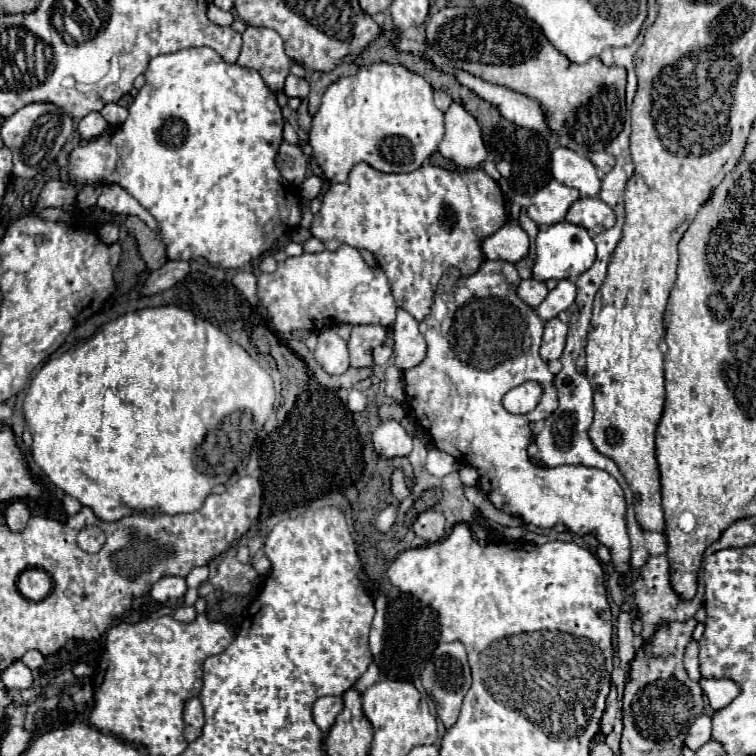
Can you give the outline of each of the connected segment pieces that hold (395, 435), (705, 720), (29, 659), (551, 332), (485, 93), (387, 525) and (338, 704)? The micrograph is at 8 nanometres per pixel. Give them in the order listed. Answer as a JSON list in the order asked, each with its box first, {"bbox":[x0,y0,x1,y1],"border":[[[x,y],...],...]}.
[{"bbox":[373,420,413,458],"border":[[[387,420],[377,426],[373,432],[375,452],[383,458],[397,458],[407,456],[413,448],[413,438],[397,420]]]},{"bbox":[685,714,711,750],"border":[[[707,714],[699,716],[693,726],[689,728],[689,734],[687,734],[687,740],[685,740],[685,746],[689,746],[691,750],[699,750],[705,742],[711,740],[711,718]]]},{"bbox":[21,650,45,670],"border":[[[31,650],[31,652],[27,652],[27,654],[21,658],[21,662],[23,662],[23,664],[27,664],[31,670],[35,670],[35,668],[41,668],[41,666],[45,664],[45,658],[43,658],[43,654],[41,654],[41,652]]]},{"bbox":[541,318,567,362],"border":[[[551,318],[545,324],[545,332],[543,332],[543,342],[541,342],[541,358],[545,362],[551,360],[559,360],[565,348],[565,336],[567,336],[567,324],[561,322],[559,318]]]},{"bbox":[453,70,547,130],"border":[[[453,70],[453,76],[457,78],[459,84],[467,86],[479,98],[483,98],[491,106],[495,106],[499,110],[499,114],[503,118],[507,118],[509,122],[529,128],[529,130],[545,130],[547,128],[547,124],[543,120],[543,110],[539,108],[539,104],[535,104],[535,100],[531,100],[519,92],[513,92],[509,88],[489,84],[465,70]]]},{"bbox":[377,506,397,534],"border":[[[387,506],[379,516],[377,516],[377,530],[381,532],[381,534],[387,534],[389,530],[391,530],[391,526],[395,524],[395,520],[397,520],[397,506]]]},{"bbox":[313,696,343,732],"border":[[[323,696],[323,698],[319,698],[313,706],[315,724],[323,732],[327,732],[333,726],[333,722],[335,722],[335,718],[341,710],[343,710],[343,698],[341,696]]]}]

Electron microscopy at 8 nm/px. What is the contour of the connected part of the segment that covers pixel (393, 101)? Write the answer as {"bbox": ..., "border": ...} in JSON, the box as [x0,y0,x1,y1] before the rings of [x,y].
{"bbox":[309,64,443,182],"border":[[[371,64],[359,68],[353,76],[337,80],[325,90],[321,106],[313,116],[309,144],[327,180],[345,182],[351,168],[359,162],[367,162],[381,172],[417,170],[437,150],[443,132],[443,112],[433,104],[433,88],[423,80],[423,76],[403,68],[401,64]]]}

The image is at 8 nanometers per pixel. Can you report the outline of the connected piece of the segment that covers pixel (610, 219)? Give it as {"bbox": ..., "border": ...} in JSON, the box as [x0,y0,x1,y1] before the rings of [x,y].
{"bbox":[565,198,615,232],"border":[[[579,198],[569,206],[565,220],[591,232],[603,232],[615,224],[615,214],[599,198]]]}

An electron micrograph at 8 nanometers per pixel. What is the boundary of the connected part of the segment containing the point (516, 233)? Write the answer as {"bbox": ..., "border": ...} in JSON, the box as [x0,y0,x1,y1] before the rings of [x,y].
{"bbox":[481,222,529,264],"border":[[[507,222],[481,242],[481,252],[487,260],[507,260],[515,264],[529,252],[529,238],[517,222]]]}

